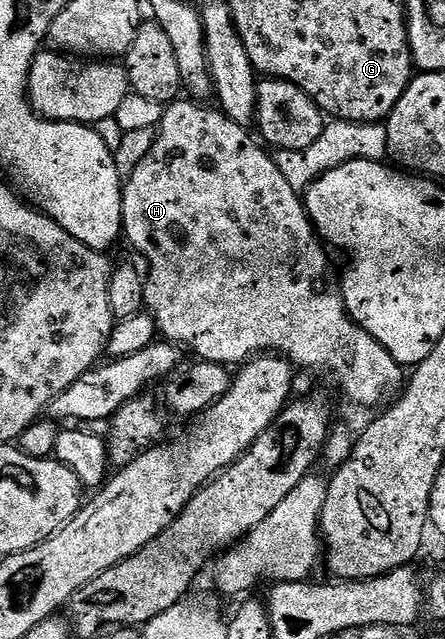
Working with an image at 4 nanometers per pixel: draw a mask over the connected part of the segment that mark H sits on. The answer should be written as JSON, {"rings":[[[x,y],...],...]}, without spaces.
{"rings":[[[176,99],[164,108],[163,118],[159,120],[152,149],[145,155],[145,159],[141,160],[131,177],[126,178],[123,187],[125,241],[128,241],[147,260],[143,283],[143,304],[146,312],[150,313],[151,318],[155,320],[156,330],[168,342],[174,343],[184,350],[192,349],[199,361],[211,361],[213,364],[226,367],[239,367],[253,357],[278,355],[286,357],[292,366],[299,368],[300,365],[303,369],[320,369],[321,372],[335,377],[336,383],[343,388],[344,395],[355,405],[386,406],[392,399],[398,398],[404,388],[404,366],[399,365],[397,359],[393,359],[393,355],[389,355],[389,351],[385,351],[385,347],[381,347],[381,343],[377,343],[377,339],[373,339],[373,335],[369,335],[348,317],[347,309],[343,306],[342,296],[331,297],[326,283],[323,282],[323,276],[327,273],[326,251],[328,252],[328,250],[321,244],[315,224],[311,222],[311,216],[307,214],[304,198],[299,191],[289,185],[288,180],[277,167],[274,156],[256,140],[253,133],[253,138],[251,138],[250,132],[252,133],[252,130],[248,126],[233,123],[233,119],[229,119],[218,108],[210,109],[207,103],[200,103],[195,99]]]}

